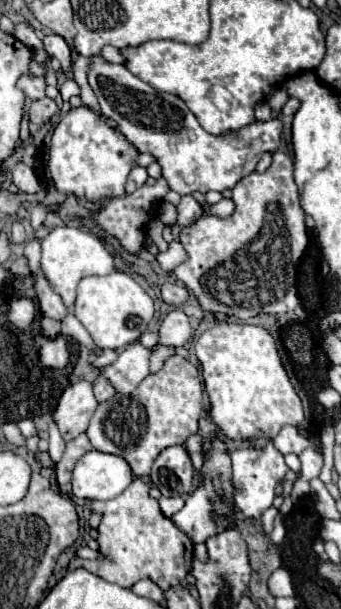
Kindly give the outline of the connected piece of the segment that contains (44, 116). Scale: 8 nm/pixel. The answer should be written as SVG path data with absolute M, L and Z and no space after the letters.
M43 97L43 99L39 99L39 101L33 101L31 107L29 107L29 119L31 119L31 123L35 123L35 125L47 123L55 113L57 113L57 105L55 105L55 101L49 99L49 97Z

